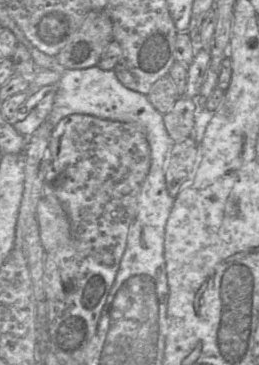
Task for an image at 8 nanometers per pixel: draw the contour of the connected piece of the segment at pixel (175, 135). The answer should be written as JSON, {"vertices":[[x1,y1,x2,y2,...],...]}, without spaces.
{"vertices":[[183,95,169,112,163,114,165,128,173,141,182,141,194,133,197,112,195,99]]}

